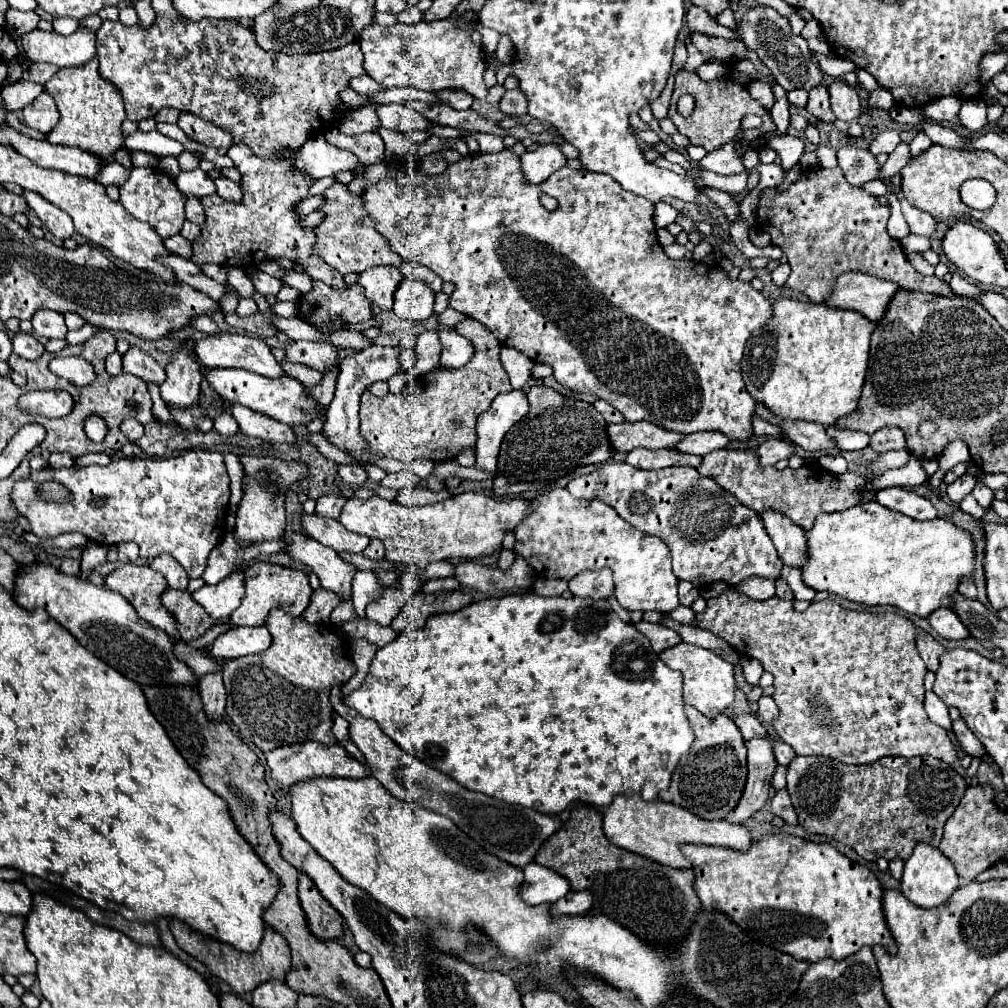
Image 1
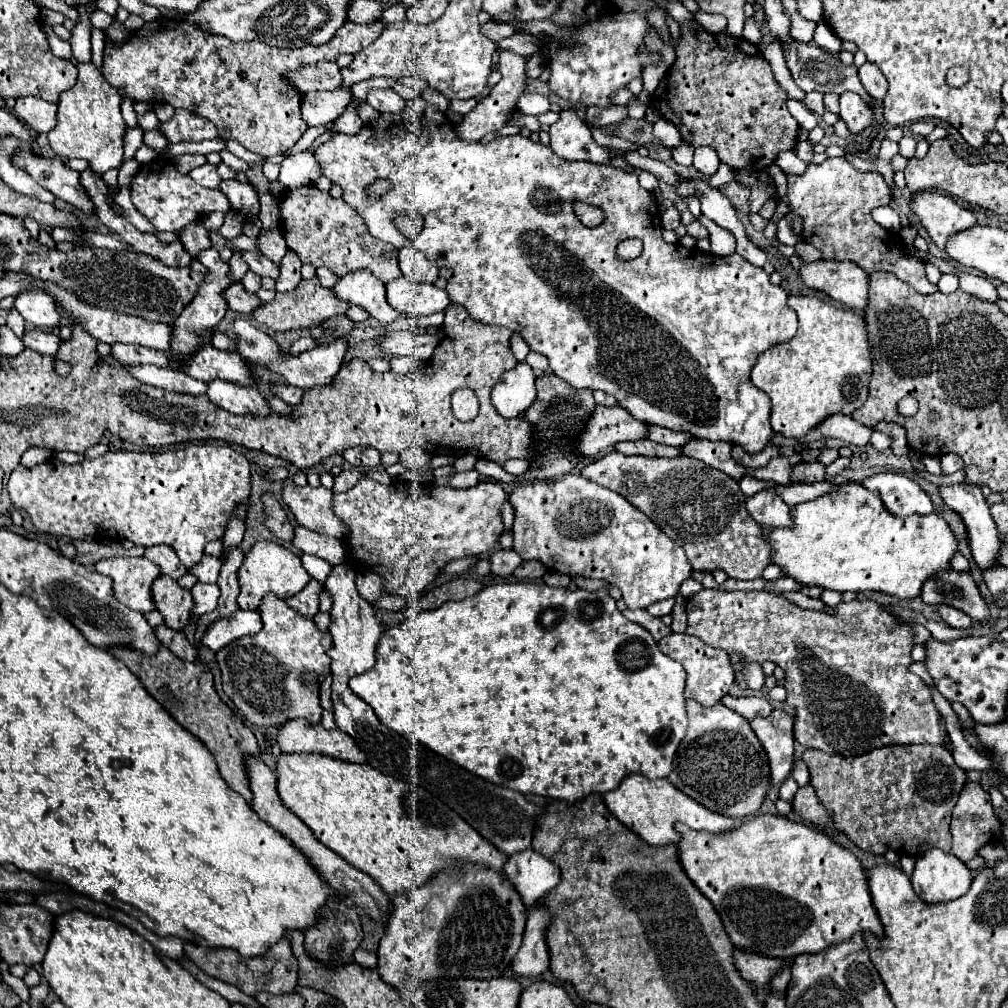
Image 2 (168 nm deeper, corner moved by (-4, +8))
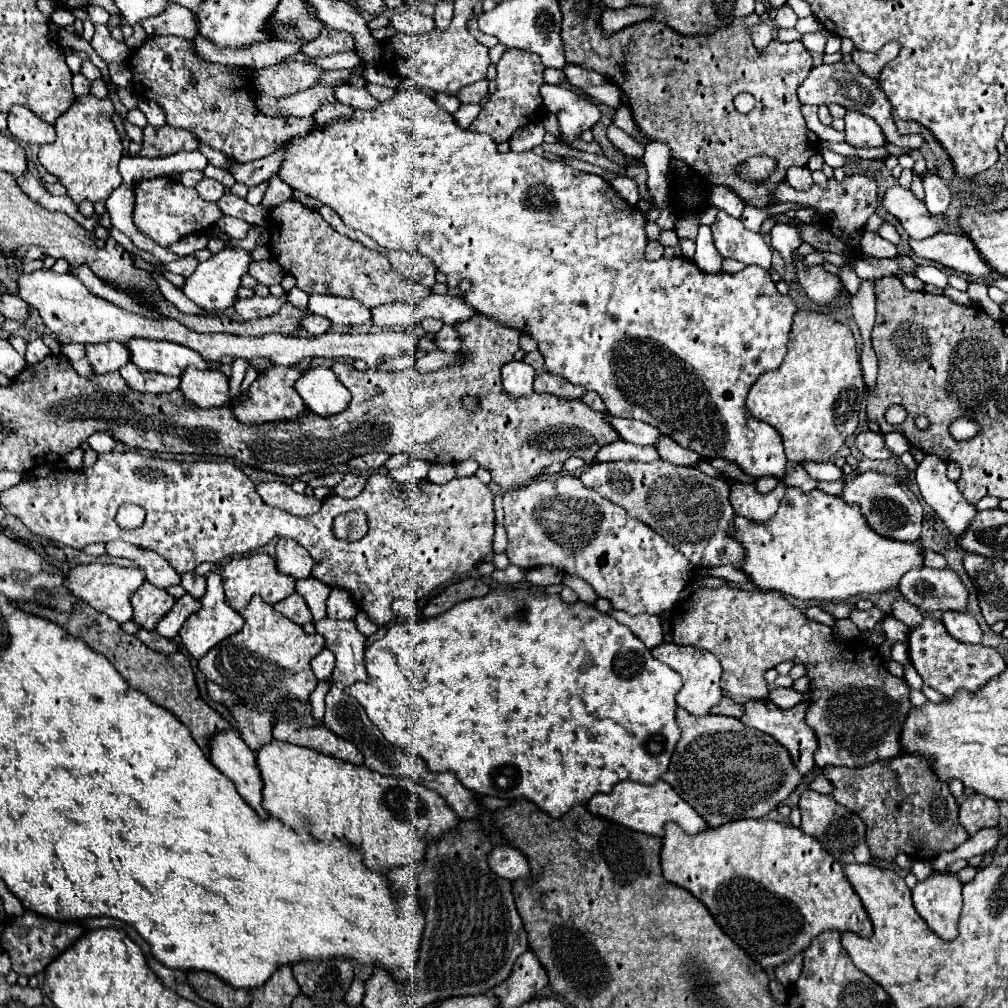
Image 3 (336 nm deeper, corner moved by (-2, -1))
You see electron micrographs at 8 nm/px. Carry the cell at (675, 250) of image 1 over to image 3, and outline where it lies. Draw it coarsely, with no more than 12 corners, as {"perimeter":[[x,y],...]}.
{"perimeter":[[650,241],[646,247],[646,259],[656,261],[664,255],[660,241]]}

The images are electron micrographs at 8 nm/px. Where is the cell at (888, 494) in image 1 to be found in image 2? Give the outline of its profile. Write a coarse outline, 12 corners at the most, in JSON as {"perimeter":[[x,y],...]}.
{"perimeter":[[872,474],[876,490],[898,518],[932,512],[928,494],[904,474]]}

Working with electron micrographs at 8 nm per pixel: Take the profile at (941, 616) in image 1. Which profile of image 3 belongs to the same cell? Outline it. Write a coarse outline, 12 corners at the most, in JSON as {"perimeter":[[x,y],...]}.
{"perimeter":[[946,611],[946,631],[962,643],[980,643],[982,629],[970,613]]}

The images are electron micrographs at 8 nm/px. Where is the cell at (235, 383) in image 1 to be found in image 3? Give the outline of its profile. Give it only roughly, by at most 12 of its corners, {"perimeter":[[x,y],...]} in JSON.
{"perimeter":[[132,339],[142,371],[180,377],[184,367],[210,369],[200,353],[178,343]]}

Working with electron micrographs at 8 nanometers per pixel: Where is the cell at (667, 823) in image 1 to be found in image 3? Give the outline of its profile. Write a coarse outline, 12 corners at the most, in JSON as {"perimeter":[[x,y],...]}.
{"perimeter":[[620,781],[588,809],[646,835],[704,819],[664,781]]}

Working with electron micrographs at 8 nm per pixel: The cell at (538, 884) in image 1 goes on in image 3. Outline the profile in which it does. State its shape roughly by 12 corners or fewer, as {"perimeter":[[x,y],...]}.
{"perimeter":[[494,847],[488,863],[508,881],[528,879],[528,859],[516,847]]}

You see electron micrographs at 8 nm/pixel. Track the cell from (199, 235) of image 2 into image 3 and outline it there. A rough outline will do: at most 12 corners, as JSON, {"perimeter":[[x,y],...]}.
{"perimeter":[[182,257],[168,263],[166,269],[182,277],[194,273],[198,259]]}

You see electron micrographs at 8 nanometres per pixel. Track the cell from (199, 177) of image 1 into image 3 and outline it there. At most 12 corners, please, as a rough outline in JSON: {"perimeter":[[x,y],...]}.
{"perimeter":[[204,177],[196,191],[206,201],[218,201],[224,185]]}

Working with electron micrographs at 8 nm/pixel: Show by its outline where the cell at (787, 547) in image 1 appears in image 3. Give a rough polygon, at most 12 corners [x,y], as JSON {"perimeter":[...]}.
{"perimeter":[[778,481],[770,493],[758,493],[752,483],[730,487],[736,515],[764,523],[778,511],[788,491]]}

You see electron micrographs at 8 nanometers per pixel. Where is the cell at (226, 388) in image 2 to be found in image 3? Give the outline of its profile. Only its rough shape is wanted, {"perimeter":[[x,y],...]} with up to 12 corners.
{"perimeter":[[188,367],[180,391],[198,407],[230,403],[228,377]]}

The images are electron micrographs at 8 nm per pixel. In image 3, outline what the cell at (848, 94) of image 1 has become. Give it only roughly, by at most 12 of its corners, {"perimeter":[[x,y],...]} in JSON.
{"perimeter":[[848,111],[846,143],[882,147],[886,139],[874,119]]}

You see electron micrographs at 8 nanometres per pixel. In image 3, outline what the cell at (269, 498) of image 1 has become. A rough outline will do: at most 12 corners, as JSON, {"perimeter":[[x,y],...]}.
{"perimeter":[[292,539],[278,541],[278,571],[304,579],[312,557]]}

